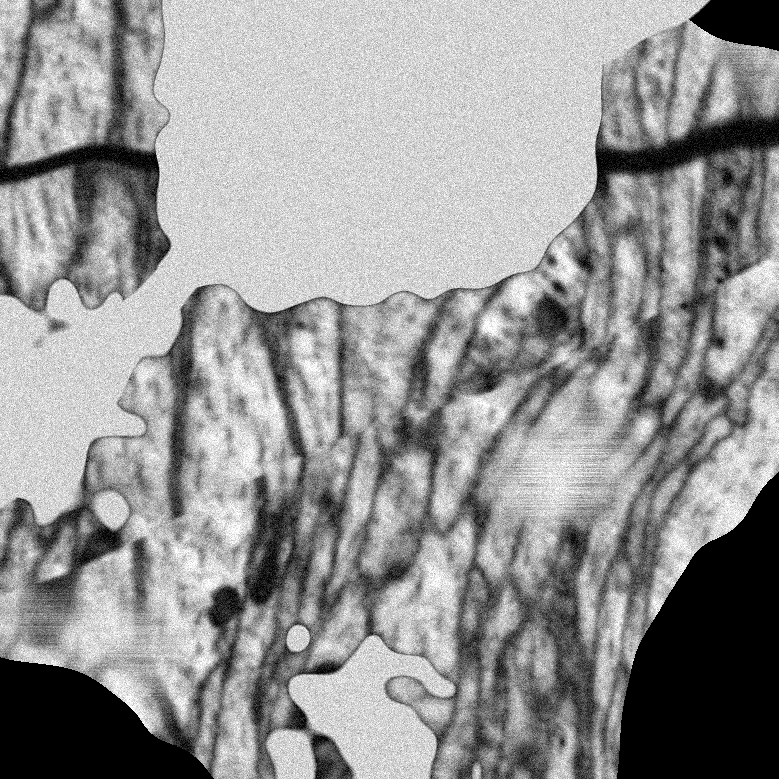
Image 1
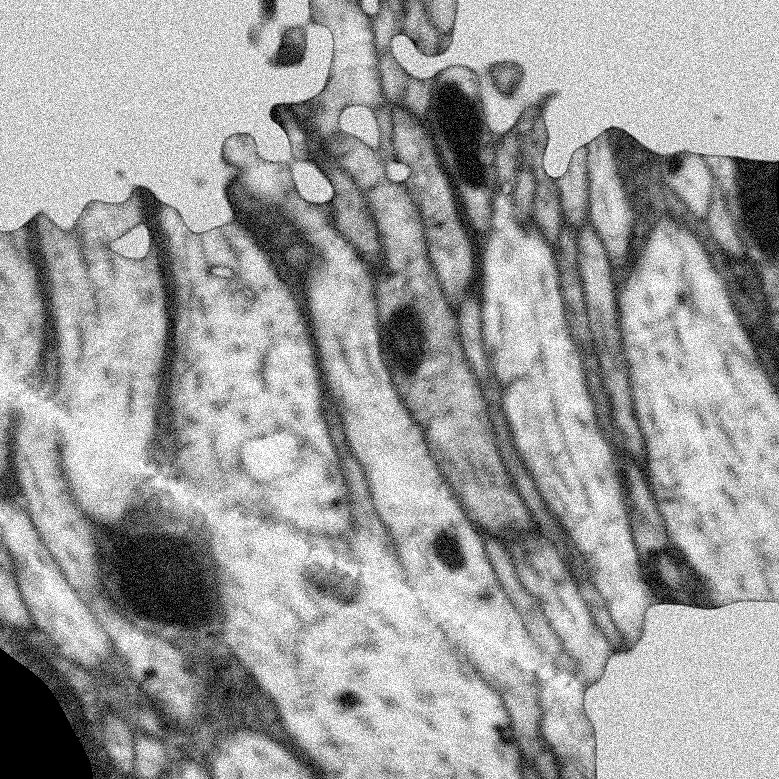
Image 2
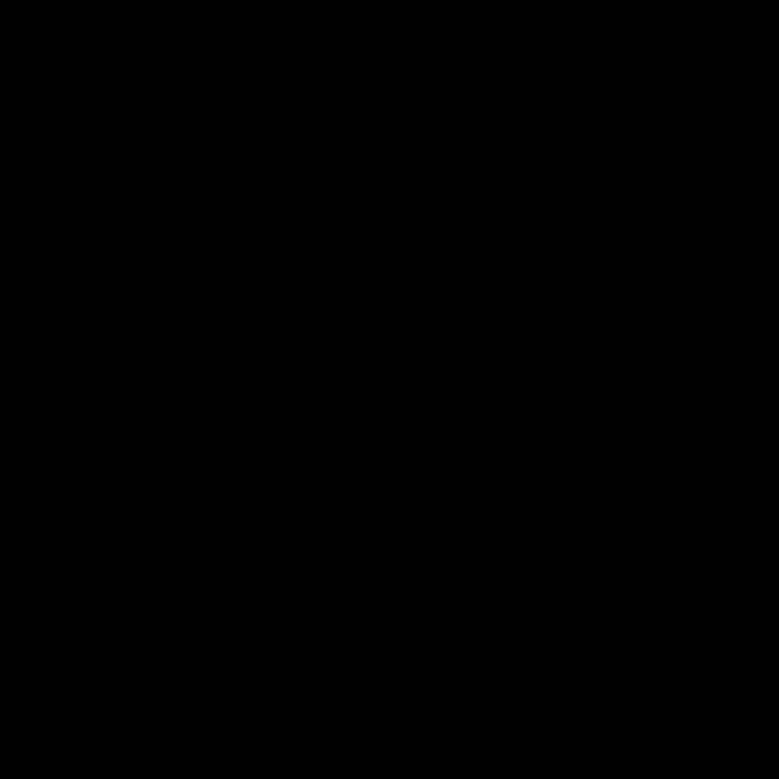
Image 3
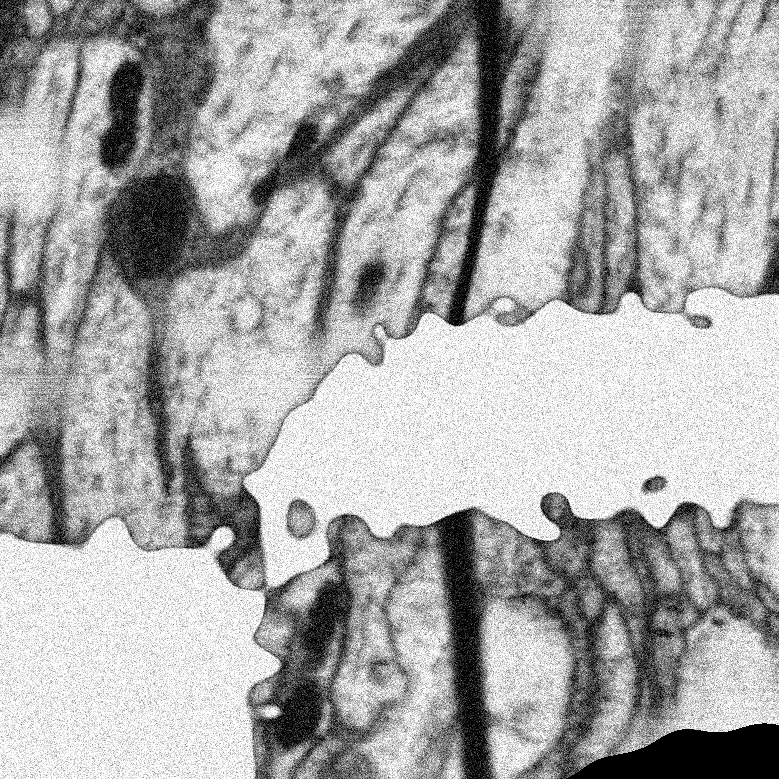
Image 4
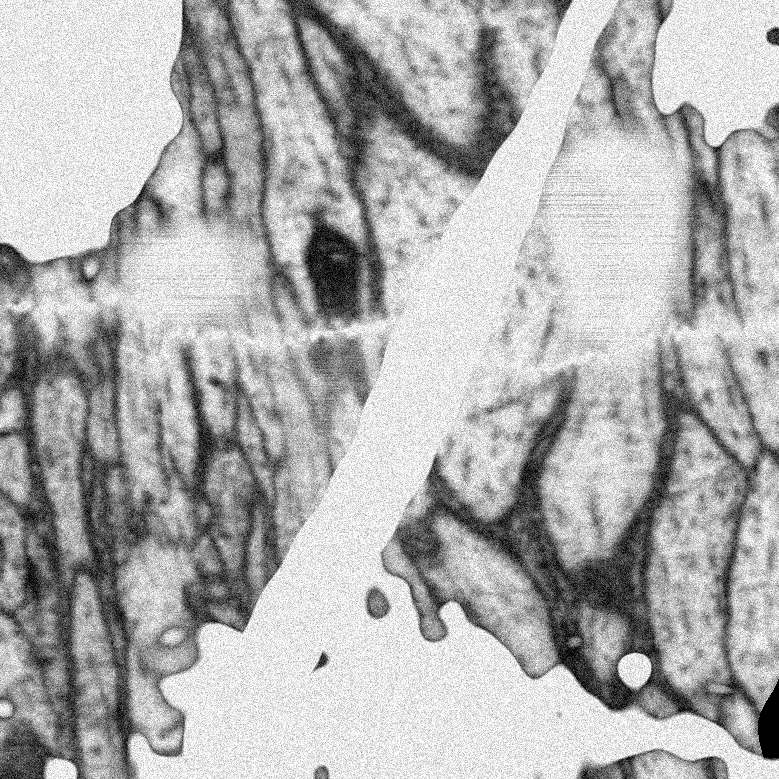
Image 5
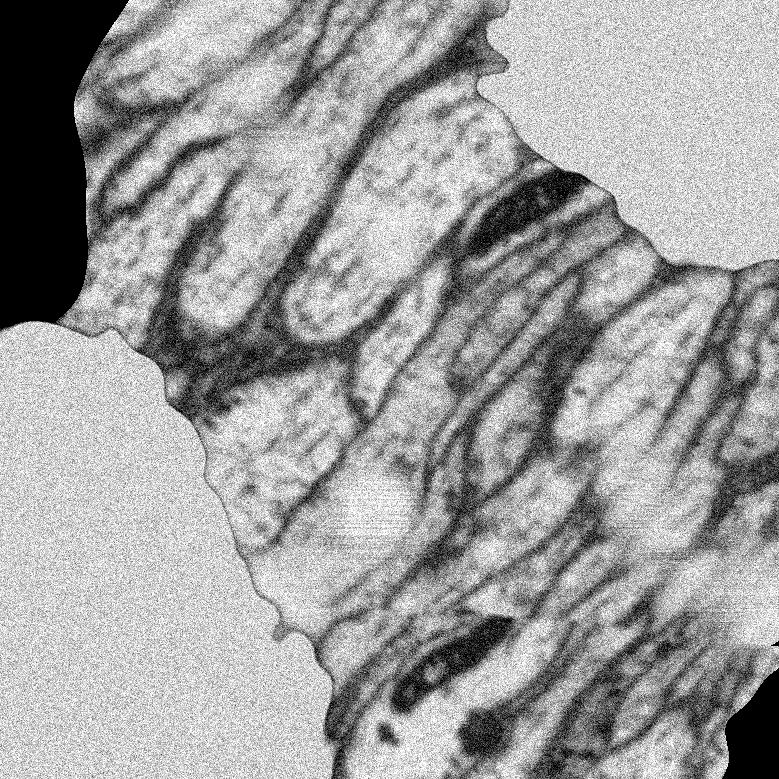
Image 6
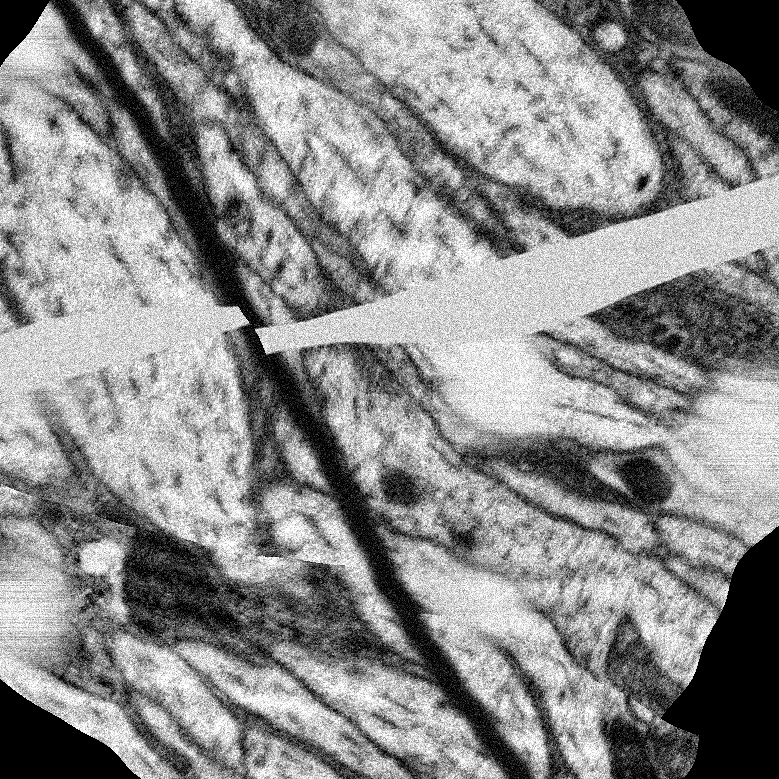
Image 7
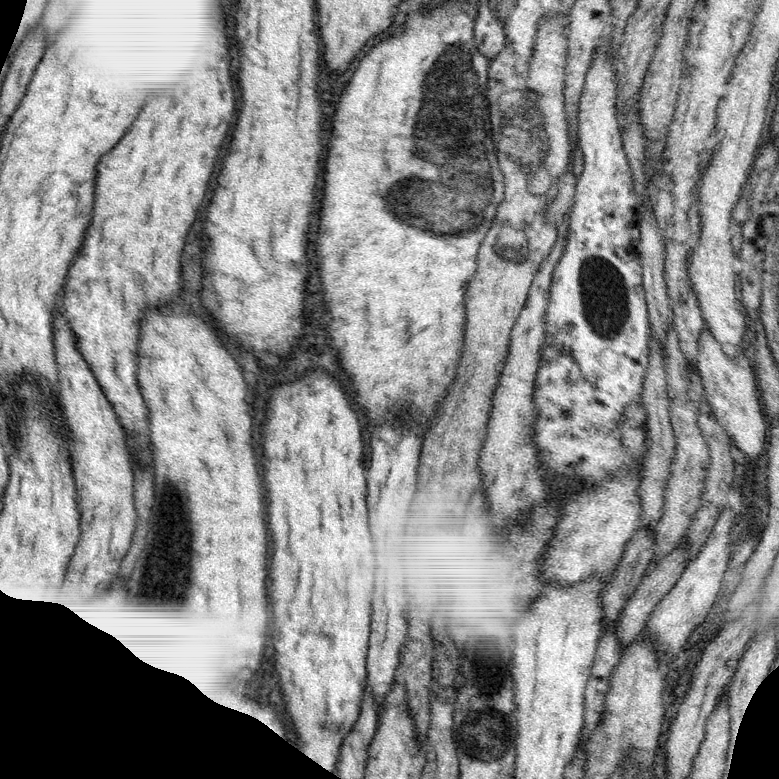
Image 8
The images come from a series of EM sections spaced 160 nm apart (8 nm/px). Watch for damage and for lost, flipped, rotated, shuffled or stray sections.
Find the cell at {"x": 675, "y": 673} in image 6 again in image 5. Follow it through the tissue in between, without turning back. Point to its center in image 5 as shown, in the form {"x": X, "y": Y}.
{"x": 9, "y": 521}

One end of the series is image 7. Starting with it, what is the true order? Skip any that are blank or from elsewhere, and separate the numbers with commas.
7, 2, 4, 5, 6, 1, 8

